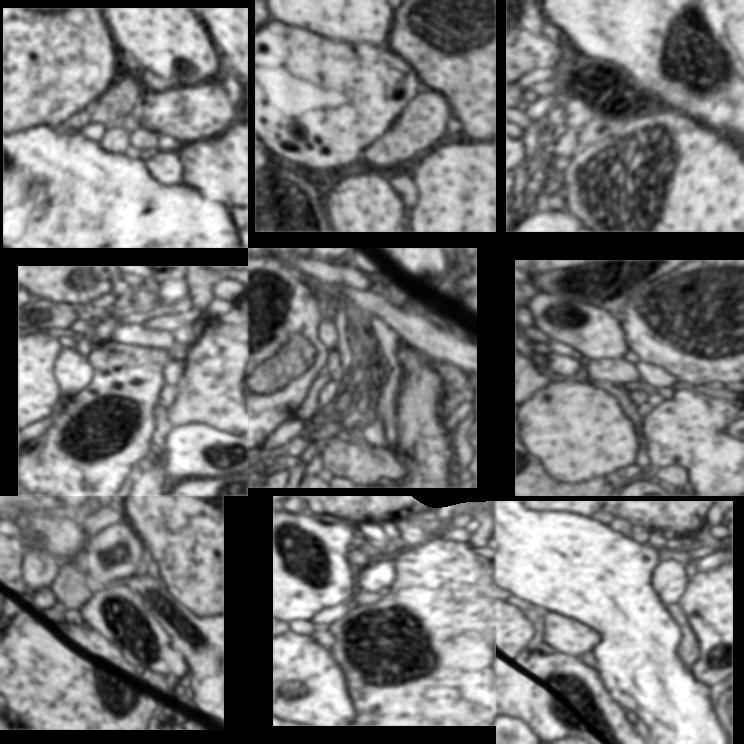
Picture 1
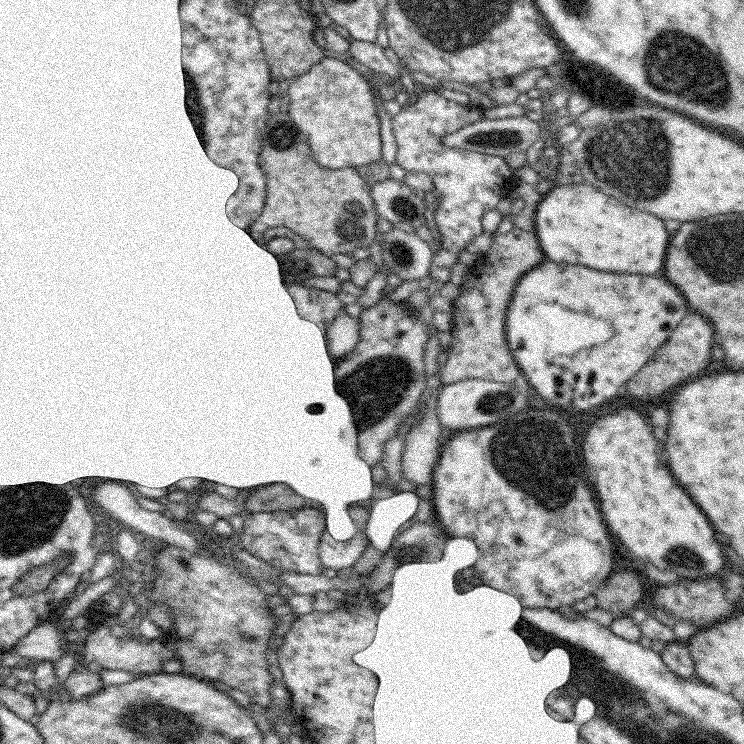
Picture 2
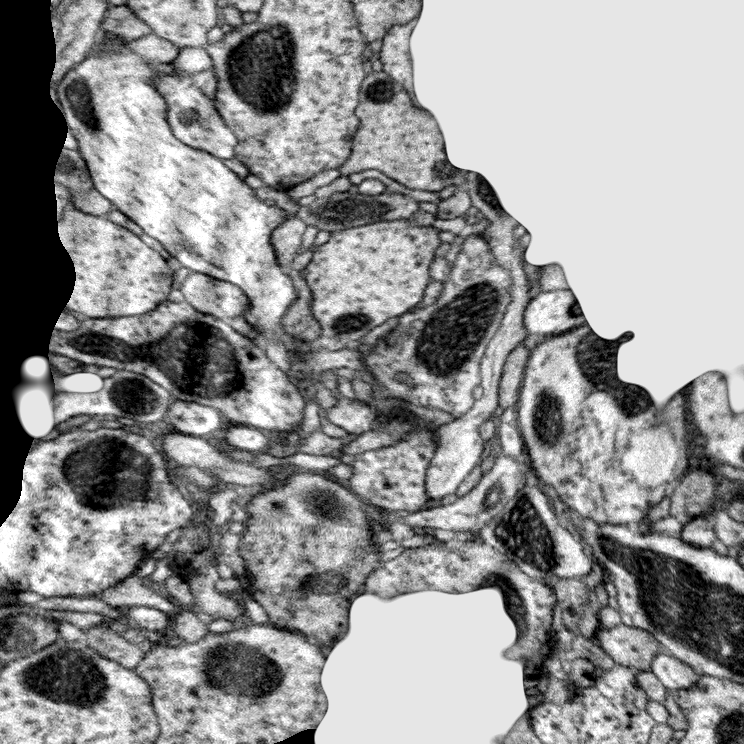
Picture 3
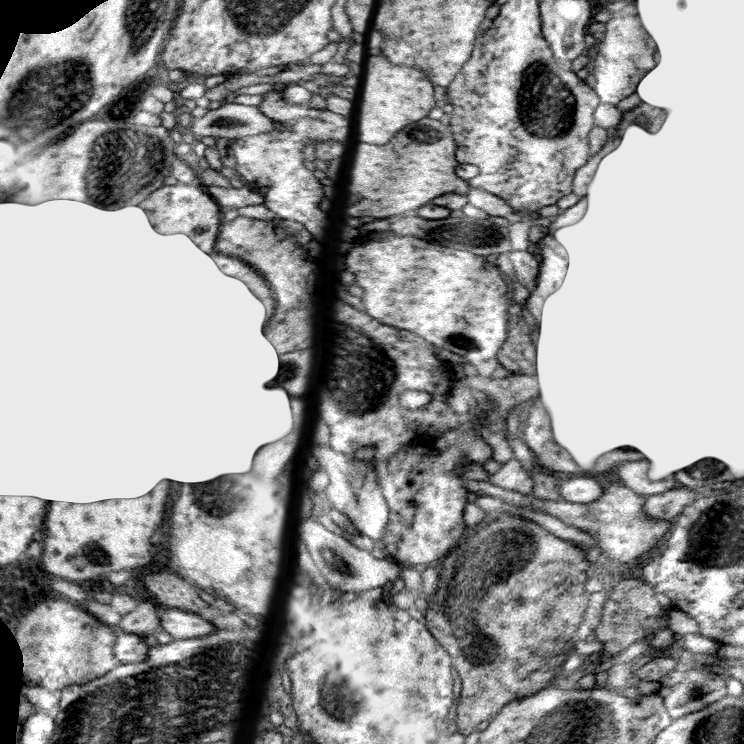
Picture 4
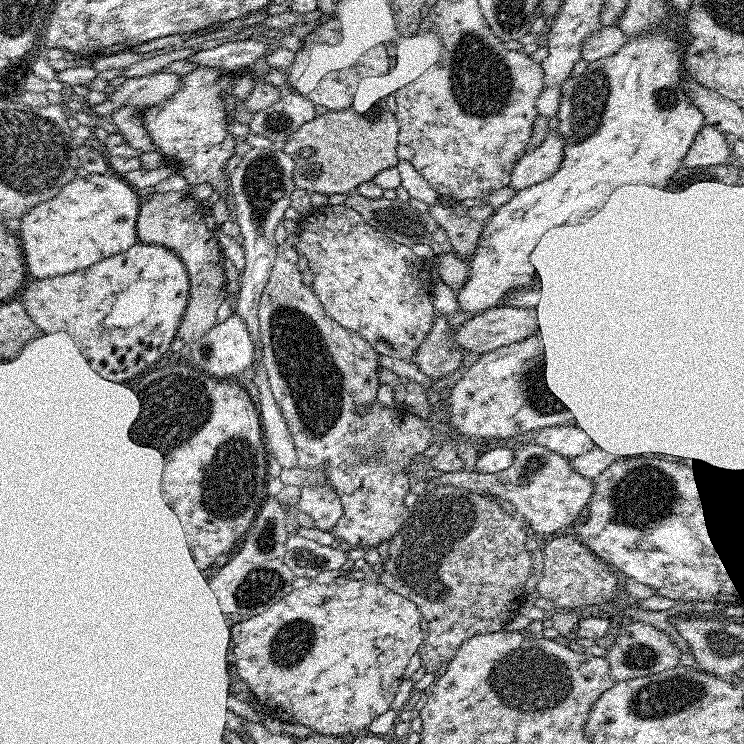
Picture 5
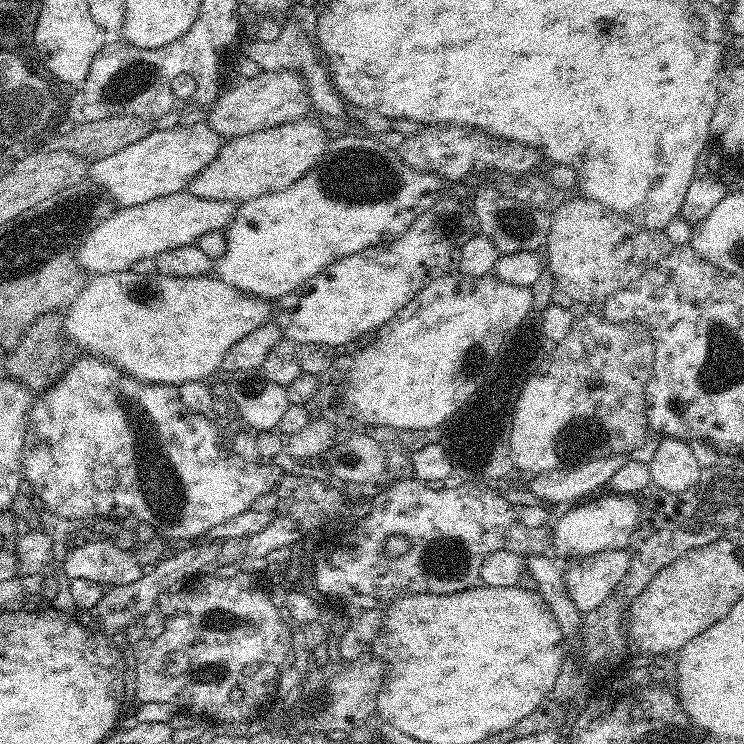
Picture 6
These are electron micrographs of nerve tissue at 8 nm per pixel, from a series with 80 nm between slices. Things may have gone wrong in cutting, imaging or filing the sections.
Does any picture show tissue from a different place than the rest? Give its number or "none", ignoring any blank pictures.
6

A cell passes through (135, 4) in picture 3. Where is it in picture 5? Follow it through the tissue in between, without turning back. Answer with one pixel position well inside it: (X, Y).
(578, 18)

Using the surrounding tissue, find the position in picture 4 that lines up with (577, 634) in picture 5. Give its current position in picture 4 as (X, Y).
(629, 676)

